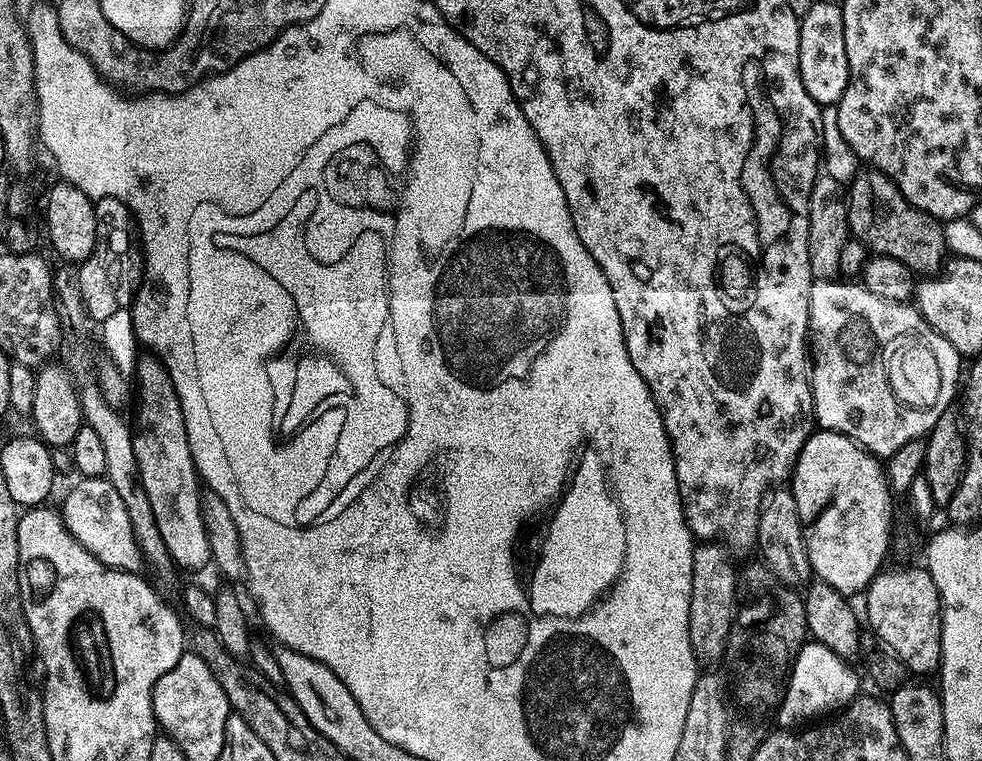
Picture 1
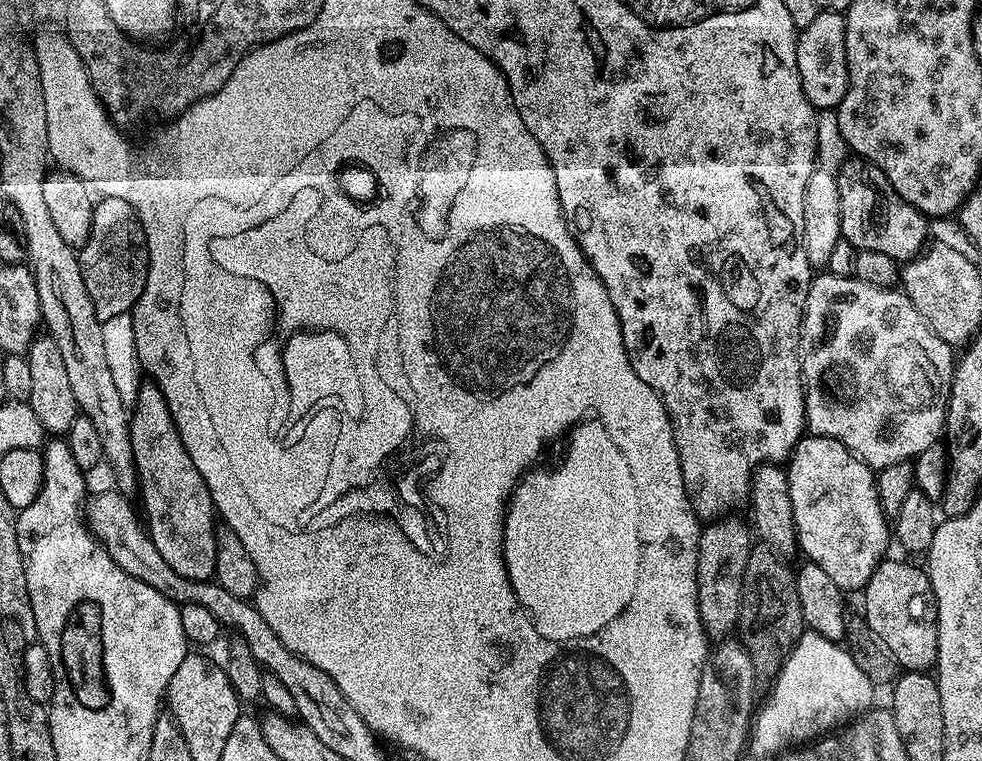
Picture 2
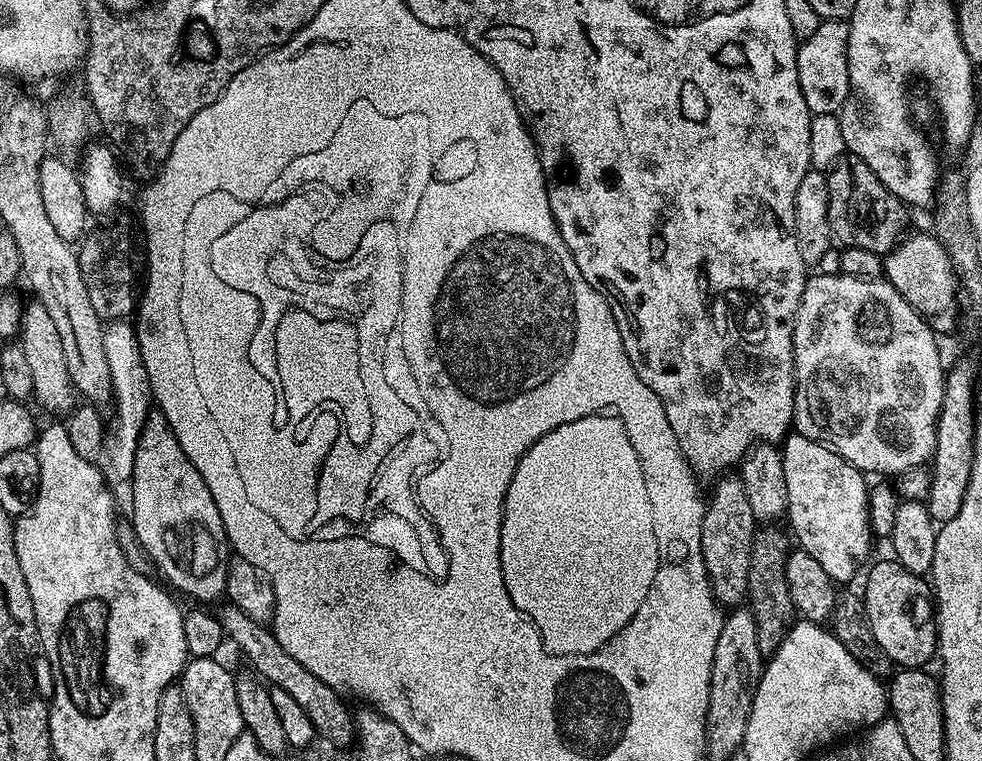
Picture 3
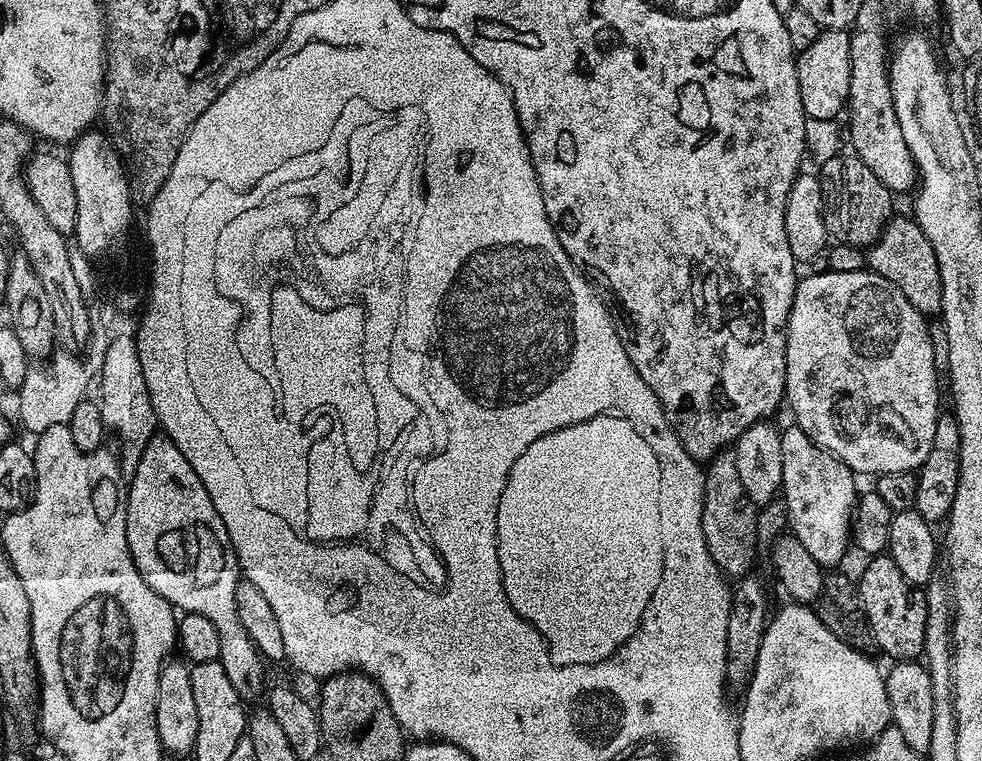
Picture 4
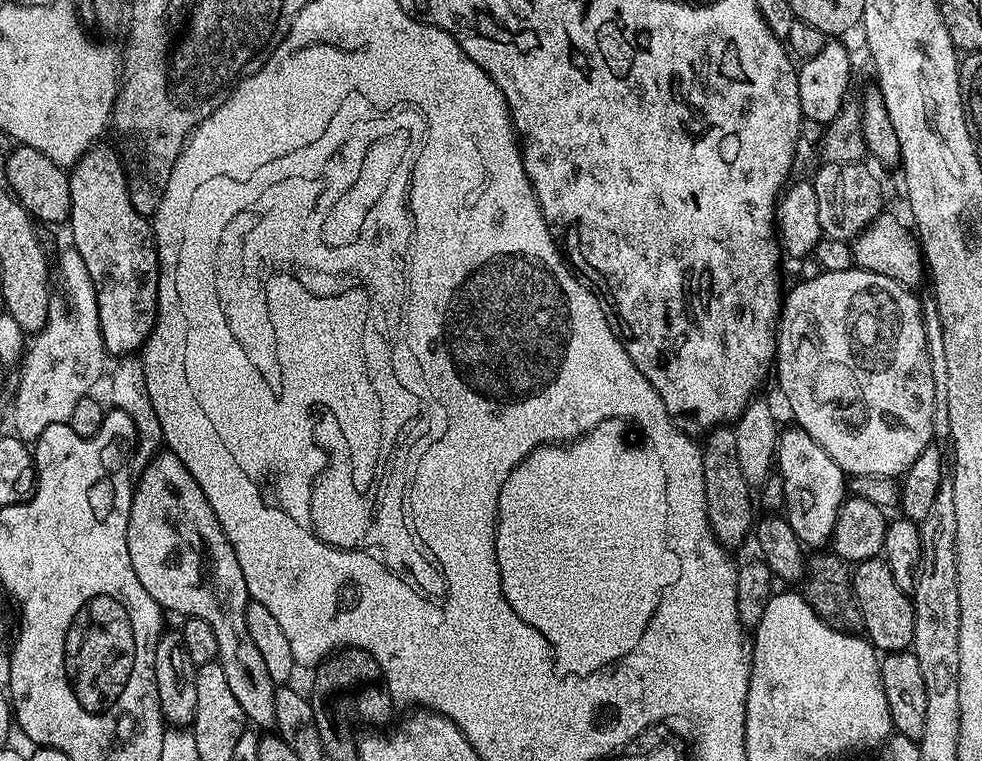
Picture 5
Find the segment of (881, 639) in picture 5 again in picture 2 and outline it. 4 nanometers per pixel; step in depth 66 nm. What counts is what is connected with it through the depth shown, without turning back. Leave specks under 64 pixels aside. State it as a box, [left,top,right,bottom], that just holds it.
[862,558,938,672]

